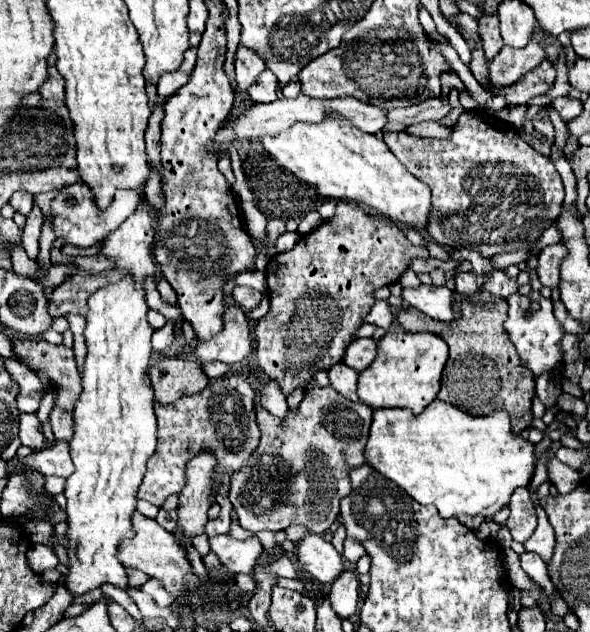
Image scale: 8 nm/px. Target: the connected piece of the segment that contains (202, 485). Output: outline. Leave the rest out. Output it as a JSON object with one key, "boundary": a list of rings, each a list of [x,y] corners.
{"boundary":[[[208,452],[196,456],[188,462],[188,478],[184,492],[180,494],[178,506],[178,524],[172,532],[176,542],[188,550],[192,538],[202,536],[208,524],[208,508],[210,508],[210,492],[212,492],[212,472],[214,472],[214,456]]]}

